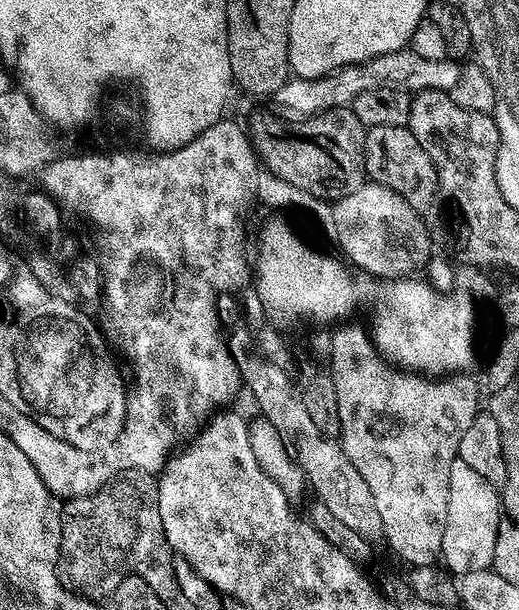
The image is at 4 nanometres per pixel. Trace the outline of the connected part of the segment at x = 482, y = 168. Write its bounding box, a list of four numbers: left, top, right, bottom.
[407,89,501,180]

